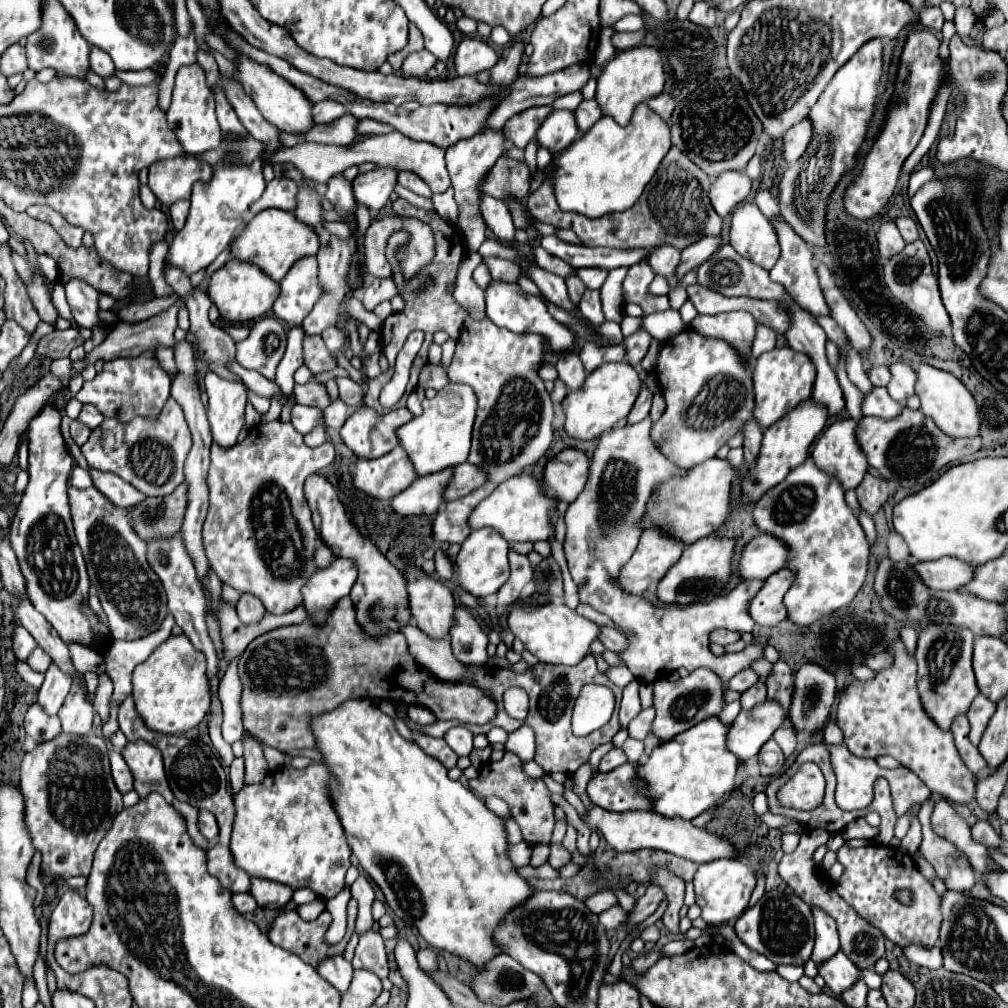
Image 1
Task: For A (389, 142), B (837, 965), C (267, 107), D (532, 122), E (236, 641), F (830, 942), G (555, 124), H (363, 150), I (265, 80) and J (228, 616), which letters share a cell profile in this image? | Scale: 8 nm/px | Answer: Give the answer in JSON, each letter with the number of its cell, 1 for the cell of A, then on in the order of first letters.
{"A":1,"B":2,"C":3,"D":4,"E":5,"F":6,"G":7,"H":1,"I":3,"J":5}

